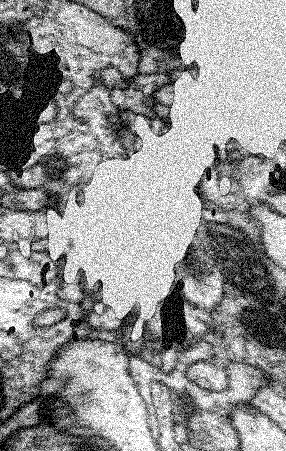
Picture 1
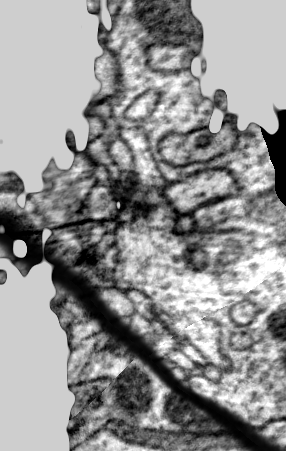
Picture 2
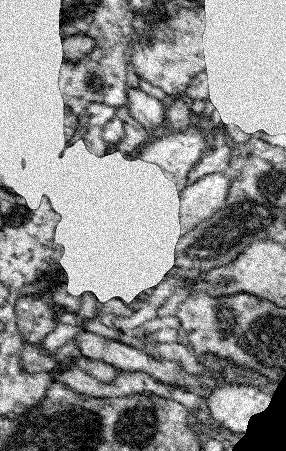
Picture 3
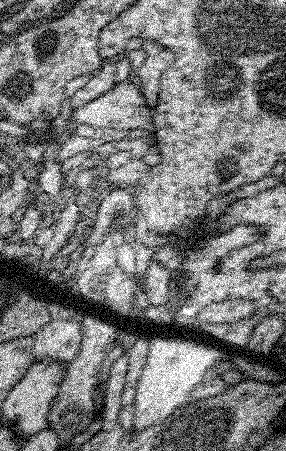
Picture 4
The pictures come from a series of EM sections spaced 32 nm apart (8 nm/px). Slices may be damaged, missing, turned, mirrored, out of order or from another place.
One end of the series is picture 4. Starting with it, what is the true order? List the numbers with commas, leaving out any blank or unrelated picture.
4, 2, 1, 3

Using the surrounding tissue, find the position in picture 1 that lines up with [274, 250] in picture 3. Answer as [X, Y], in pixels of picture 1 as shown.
[285, 261]

